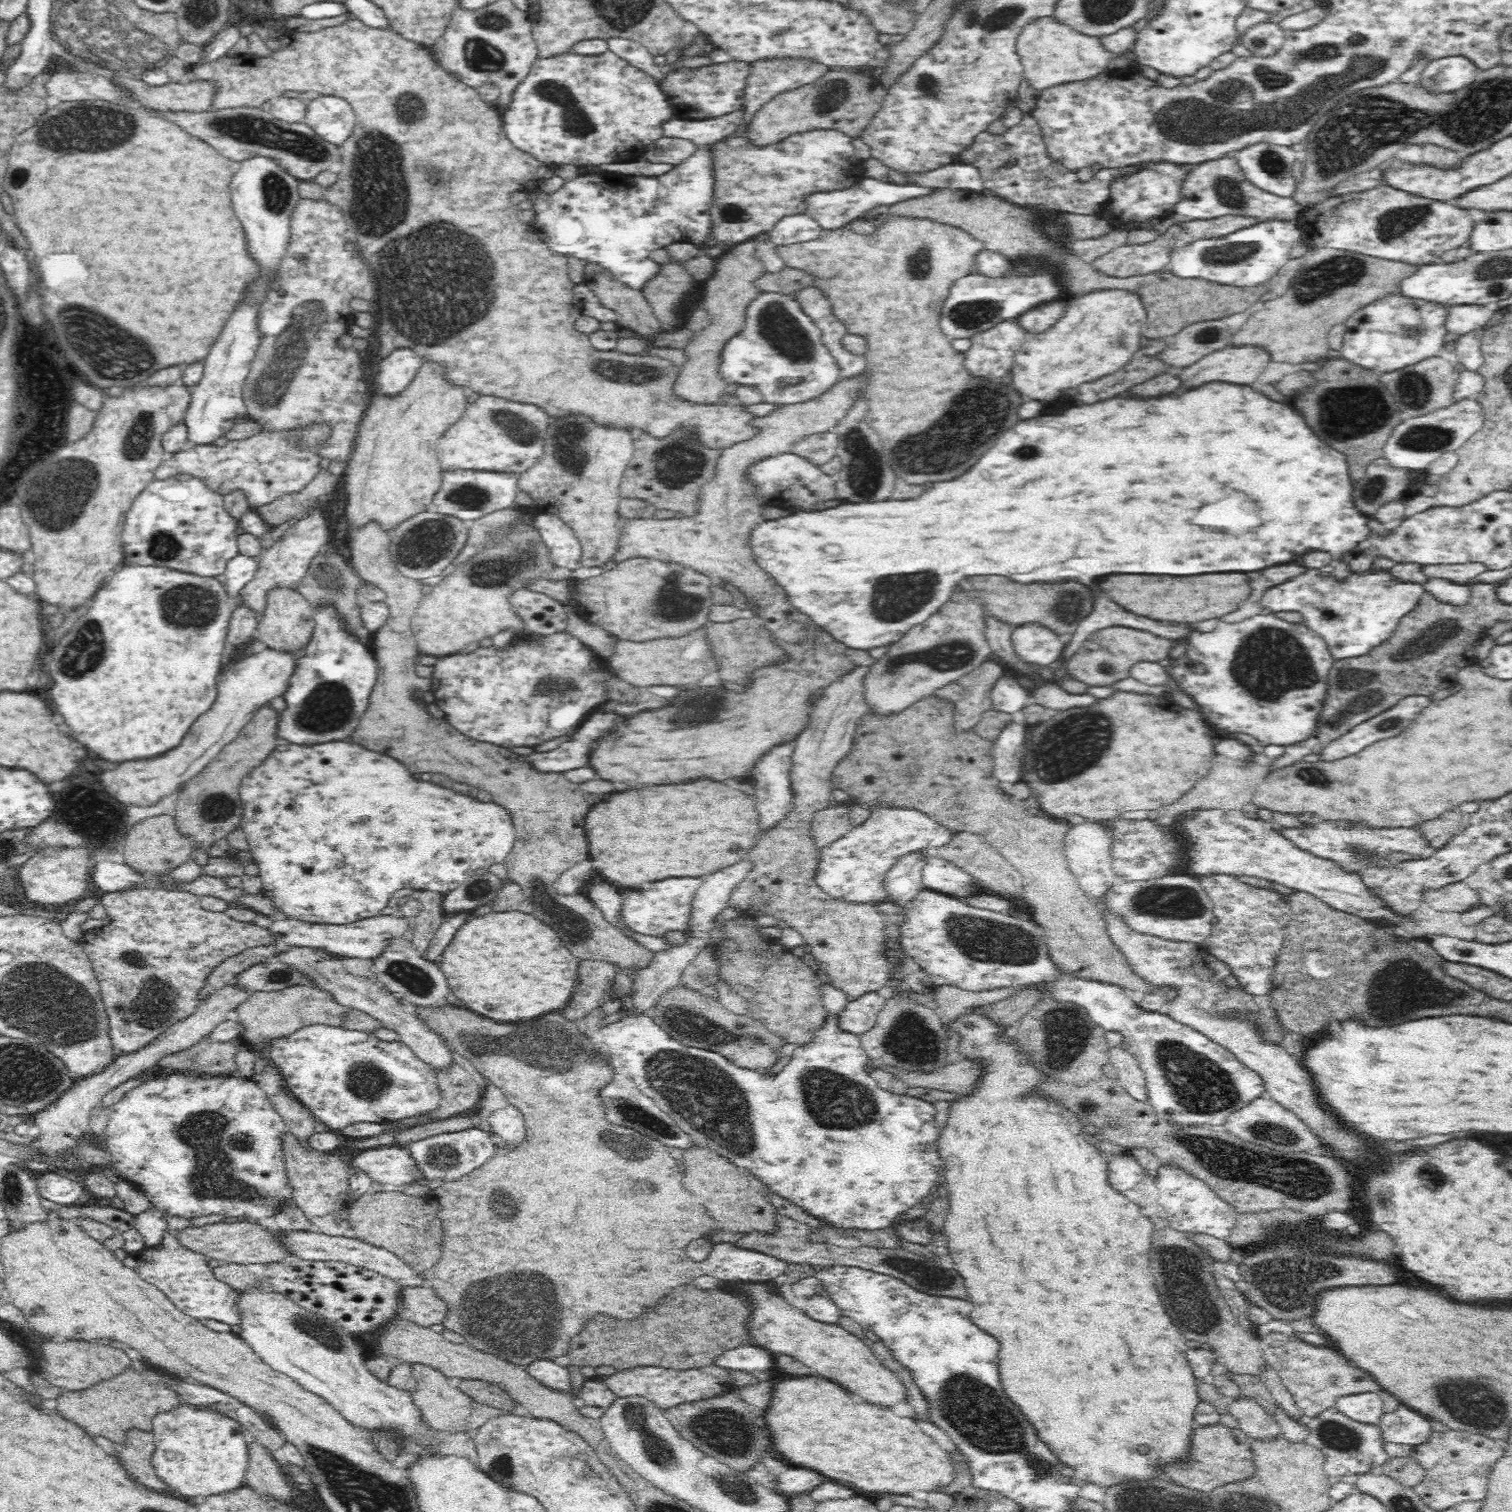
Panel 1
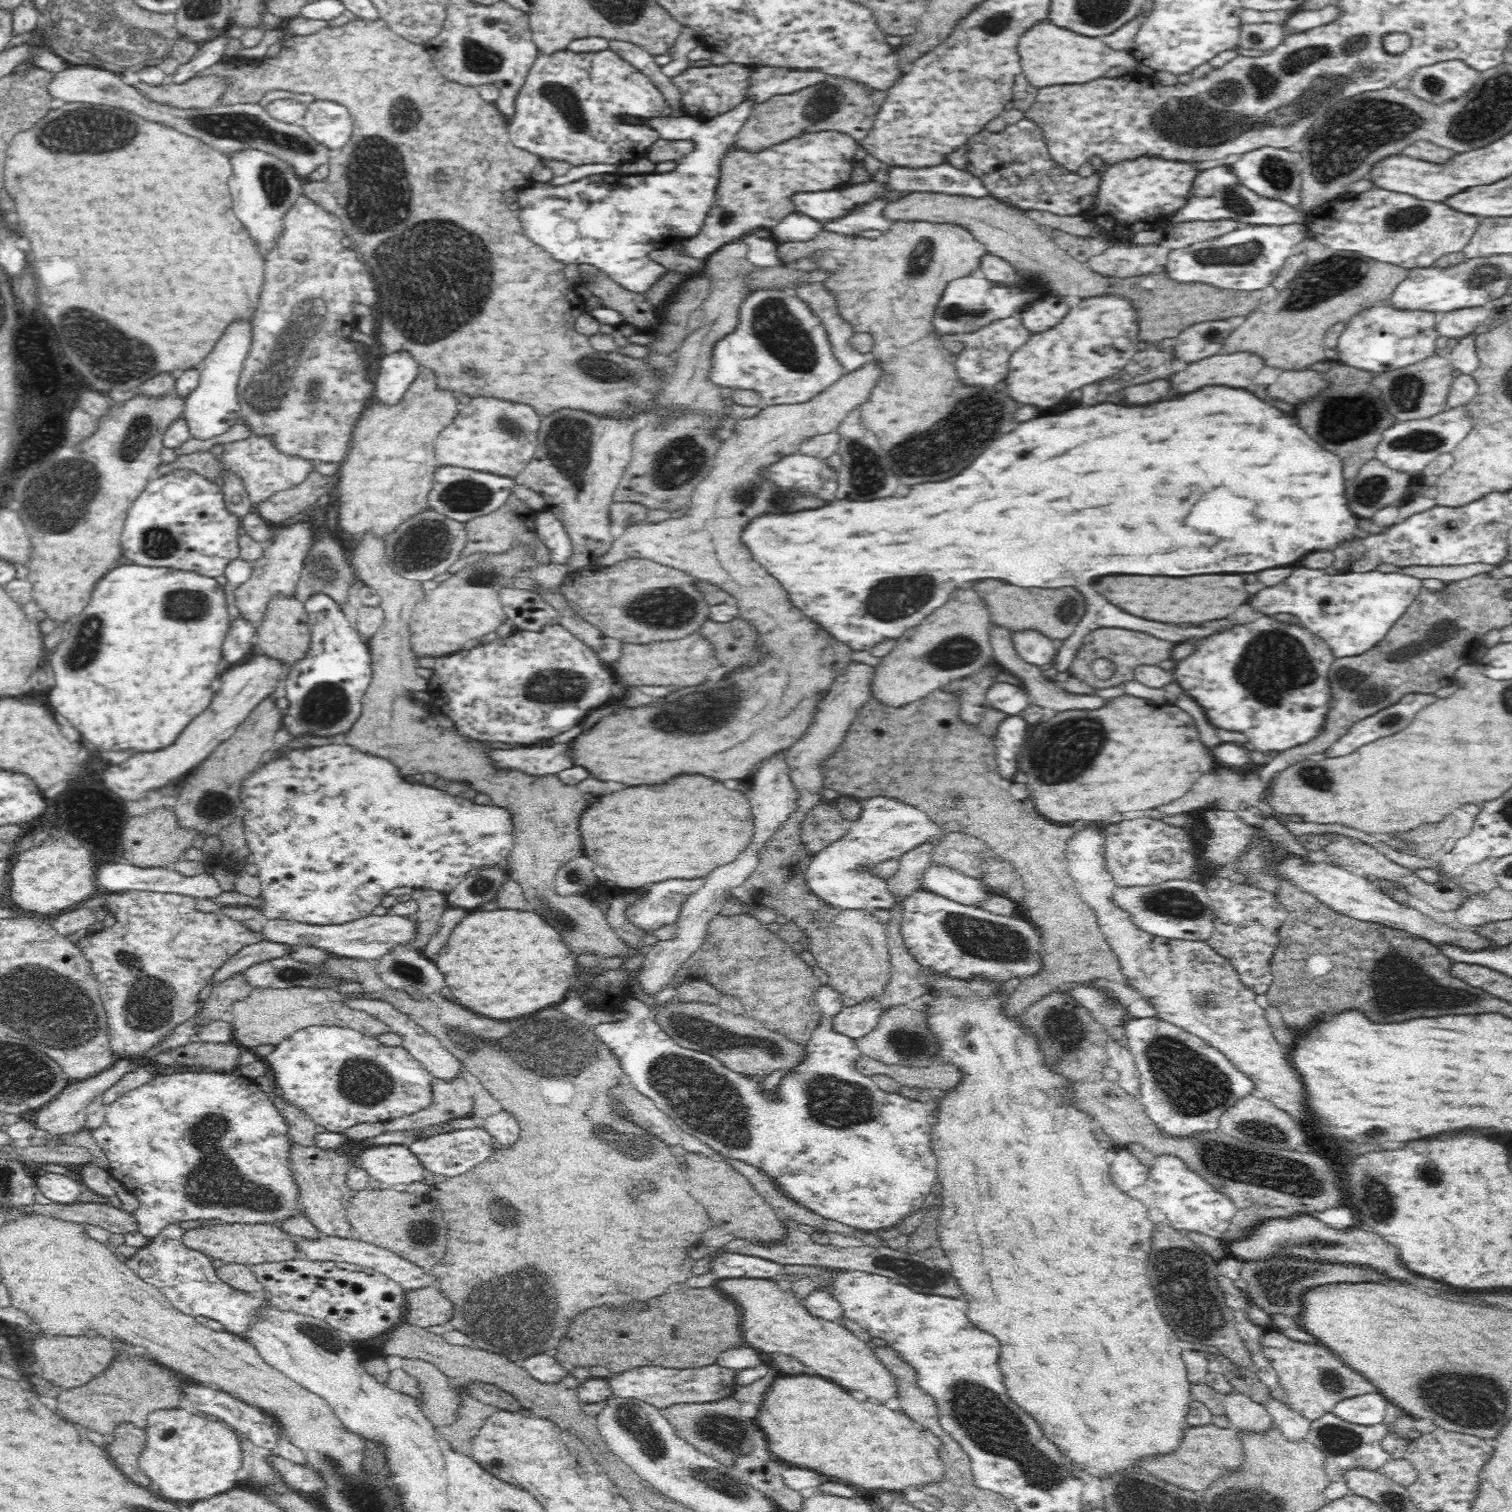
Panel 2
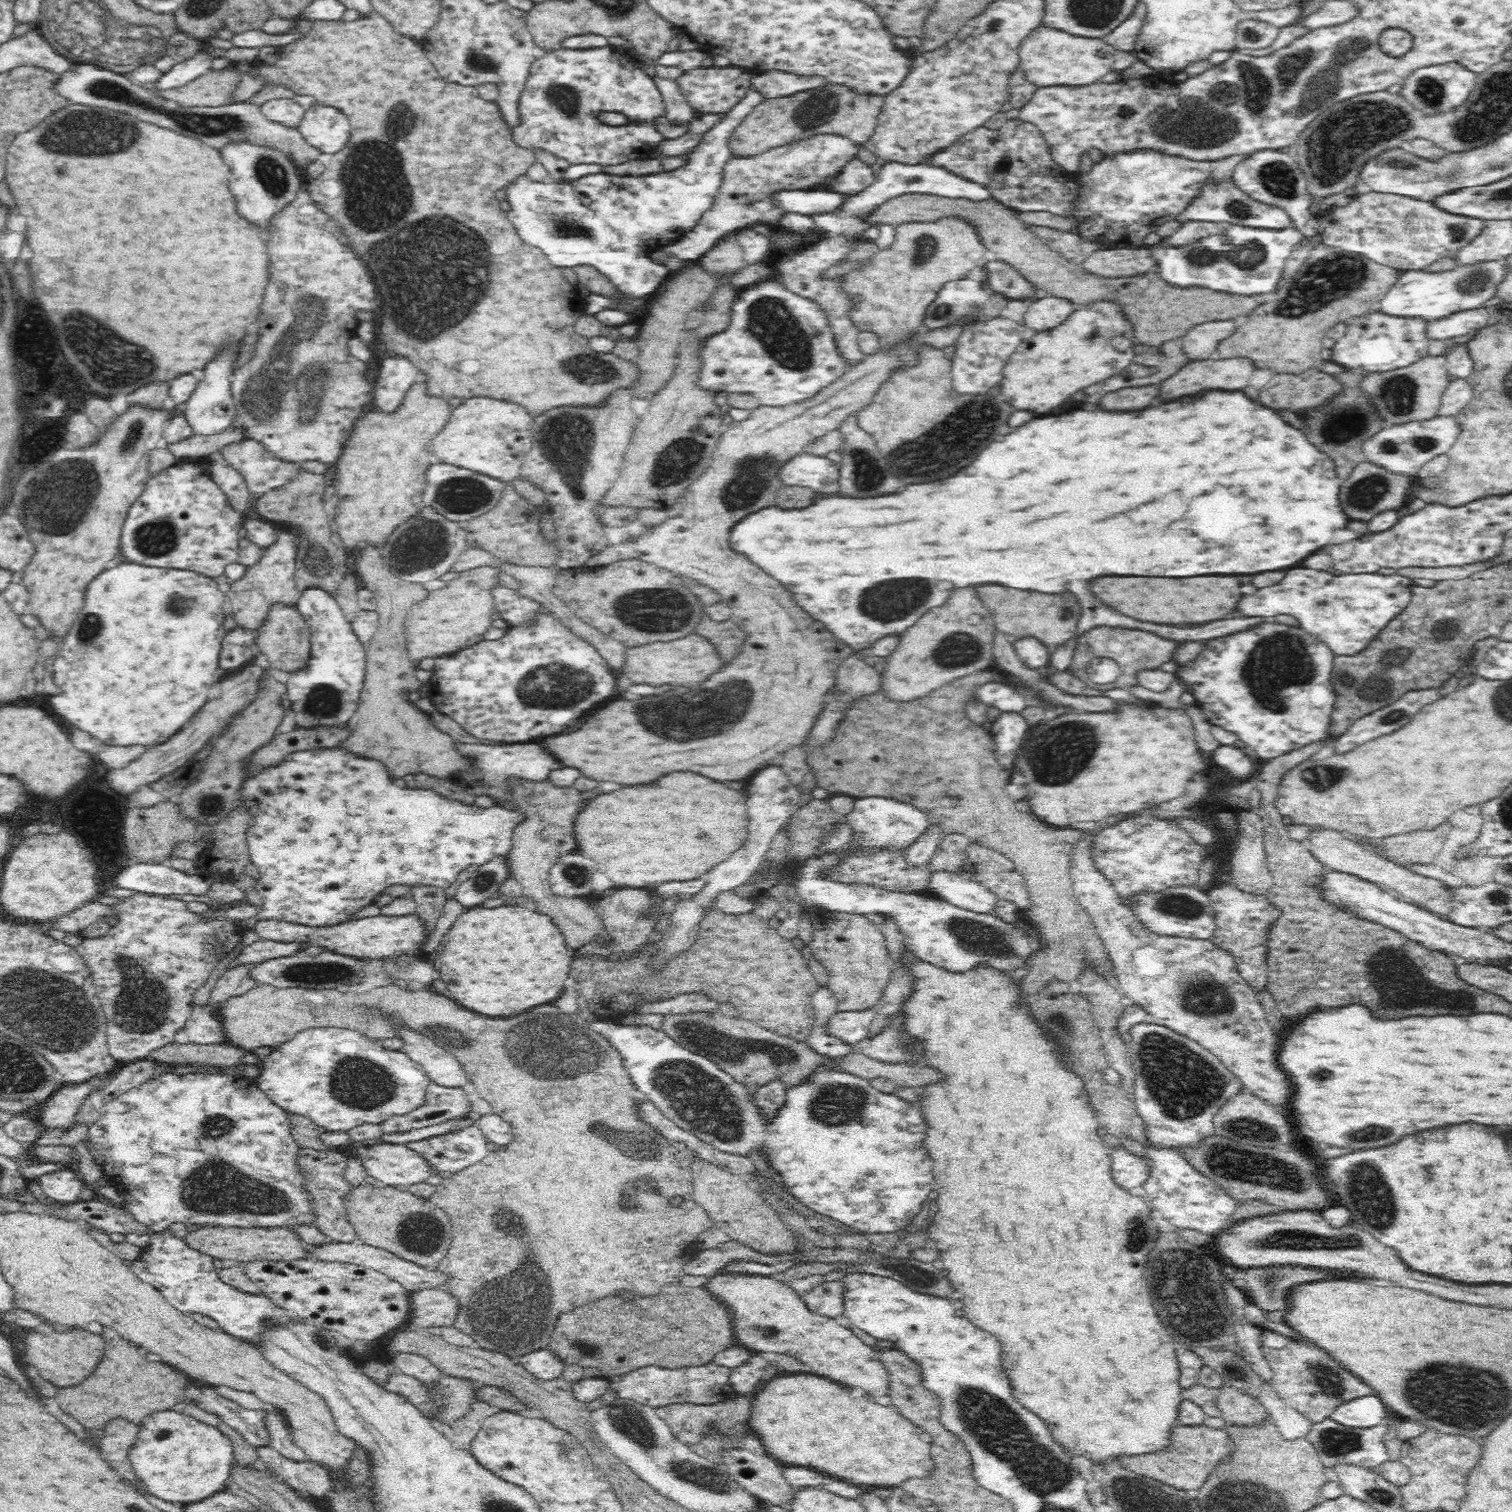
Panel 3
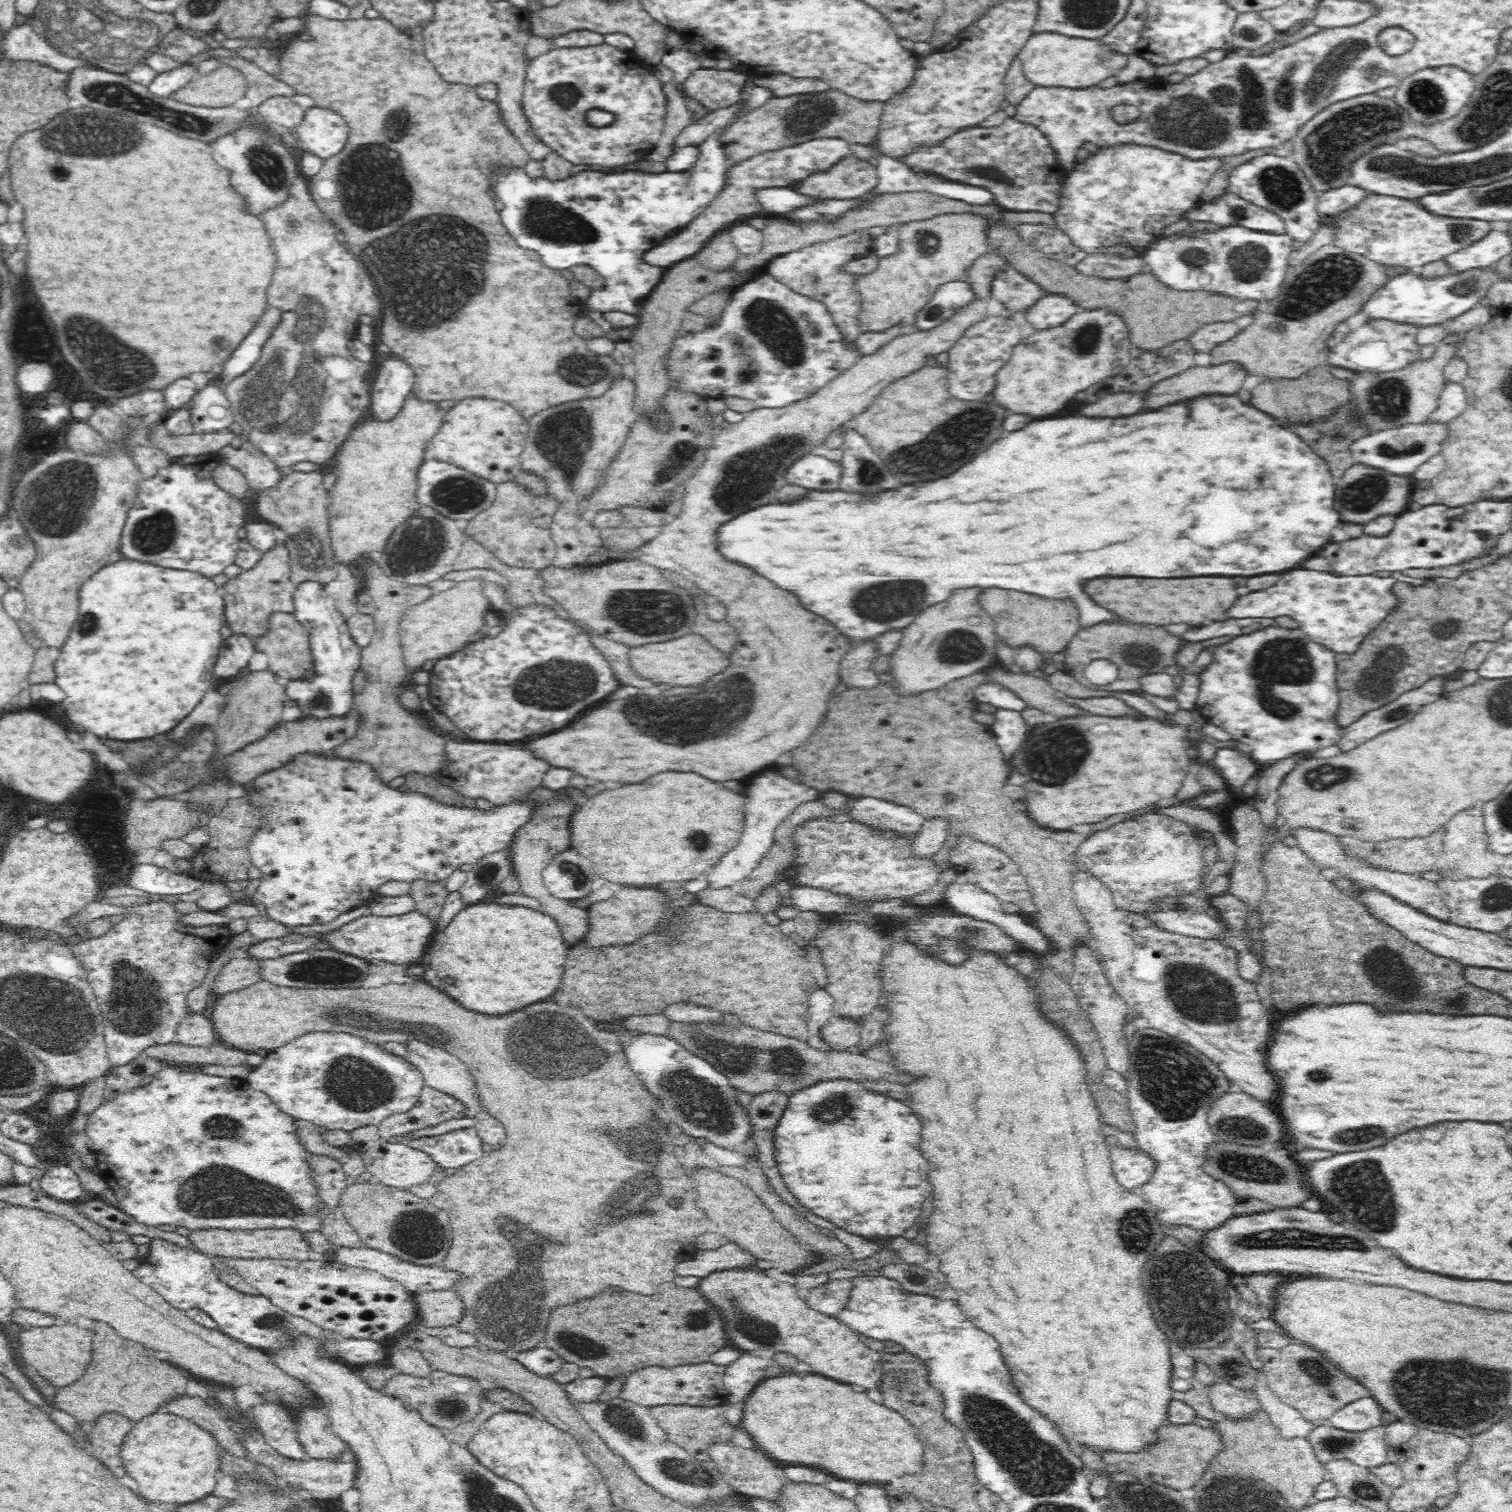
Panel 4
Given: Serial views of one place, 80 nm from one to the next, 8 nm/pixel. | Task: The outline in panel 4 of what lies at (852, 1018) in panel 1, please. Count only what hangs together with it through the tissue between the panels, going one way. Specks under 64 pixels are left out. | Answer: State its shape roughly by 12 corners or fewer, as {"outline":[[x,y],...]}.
{"outline":[[833,1015],[820,1029],[830,1051],[854,1047],[860,1024]]}

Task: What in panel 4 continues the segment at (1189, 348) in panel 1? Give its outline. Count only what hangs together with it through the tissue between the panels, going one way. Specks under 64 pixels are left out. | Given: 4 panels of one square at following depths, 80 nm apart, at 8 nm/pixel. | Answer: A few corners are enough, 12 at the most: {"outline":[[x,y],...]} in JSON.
{"outline":[[1235,321],[1200,327],[1188,340],[1196,352],[1210,352],[1242,327]]}

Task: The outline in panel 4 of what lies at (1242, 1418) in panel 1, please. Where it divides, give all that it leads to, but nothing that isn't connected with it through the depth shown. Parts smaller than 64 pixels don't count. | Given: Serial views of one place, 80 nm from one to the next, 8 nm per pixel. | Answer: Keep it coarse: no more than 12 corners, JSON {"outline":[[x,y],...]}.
{"outline":[[1224,1380],[1206,1387],[1218,1416],[1239,1419],[1261,1409],[1256,1388]]}

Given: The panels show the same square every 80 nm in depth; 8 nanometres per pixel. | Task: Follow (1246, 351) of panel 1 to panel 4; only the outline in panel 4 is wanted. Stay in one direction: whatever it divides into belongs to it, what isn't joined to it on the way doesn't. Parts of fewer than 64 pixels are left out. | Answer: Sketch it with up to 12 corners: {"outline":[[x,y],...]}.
{"outline":[[1233,362],[1196,366],[1152,385],[1144,408],[1232,396],[1246,371]]}

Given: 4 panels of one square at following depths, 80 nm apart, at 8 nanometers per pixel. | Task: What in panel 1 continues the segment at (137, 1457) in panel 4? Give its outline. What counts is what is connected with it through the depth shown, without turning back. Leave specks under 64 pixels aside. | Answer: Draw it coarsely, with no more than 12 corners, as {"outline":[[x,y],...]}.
{"outline":[[188,1404],[156,1413],[148,1461],[189,1501],[246,1486],[237,1422]]}

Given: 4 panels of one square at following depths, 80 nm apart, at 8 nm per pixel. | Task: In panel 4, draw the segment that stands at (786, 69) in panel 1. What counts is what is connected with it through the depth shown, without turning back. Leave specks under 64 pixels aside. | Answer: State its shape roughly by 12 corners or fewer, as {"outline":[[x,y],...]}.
{"outline":[[755,75],[755,86],[766,86],[774,96],[828,92],[822,80],[768,78]]}

